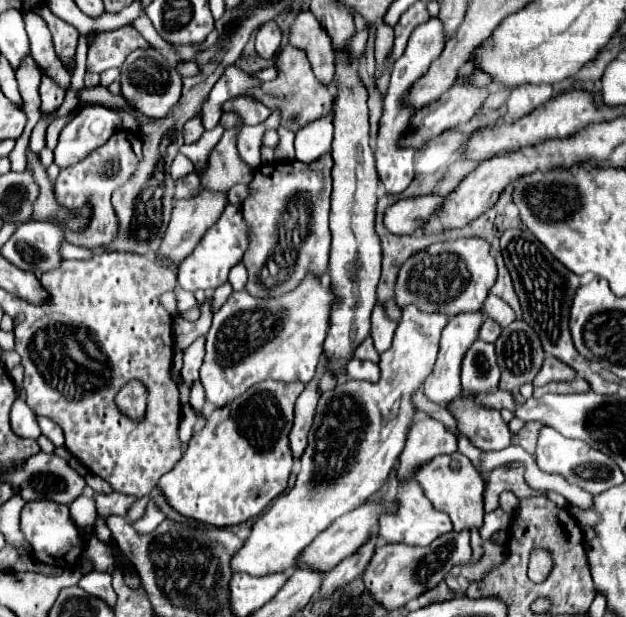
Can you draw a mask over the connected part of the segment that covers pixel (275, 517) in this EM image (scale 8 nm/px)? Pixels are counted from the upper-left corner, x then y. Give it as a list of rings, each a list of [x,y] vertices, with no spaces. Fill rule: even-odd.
[[[415,304],[403,308],[403,318],[395,332],[393,346],[381,354],[381,378],[377,384],[365,382],[365,388],[335,388],[325,392],[319,398],[317,412],[313,418],[313,426],[309,430],[309,446],[301,456],[301,470],[297,474],[295,486],[291,492],[281,494],[253,524],[253,532],[245,546],[231,558],[233,572],[247,572],[251,576],[267,576],[273,572],[291,572],[299,564],[301,552],[321,534],[325,528],[333,524],[335,518],[345,512],[355,510],[357,506],[371,500],[371,496],[385,484],[389,472],[393,470],[399,452],[403,450],[407,438],[407,420],[411,420],[411,394],[423,386],[423,380],[431,374],[437,352],[441,330],[447,324],[447,316],[433,312],[421,312]],[[315,460],[323,460],[323,480],[315,478]]]

